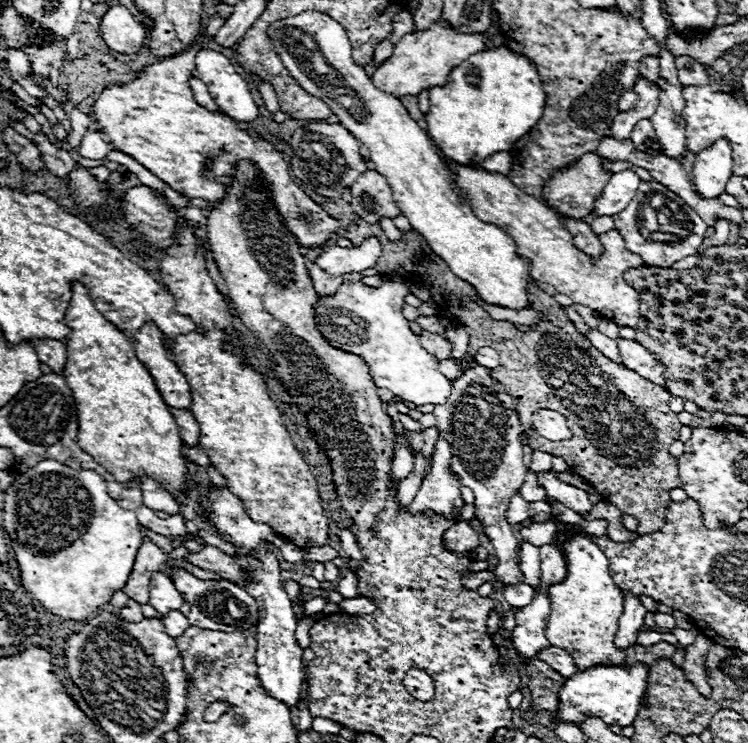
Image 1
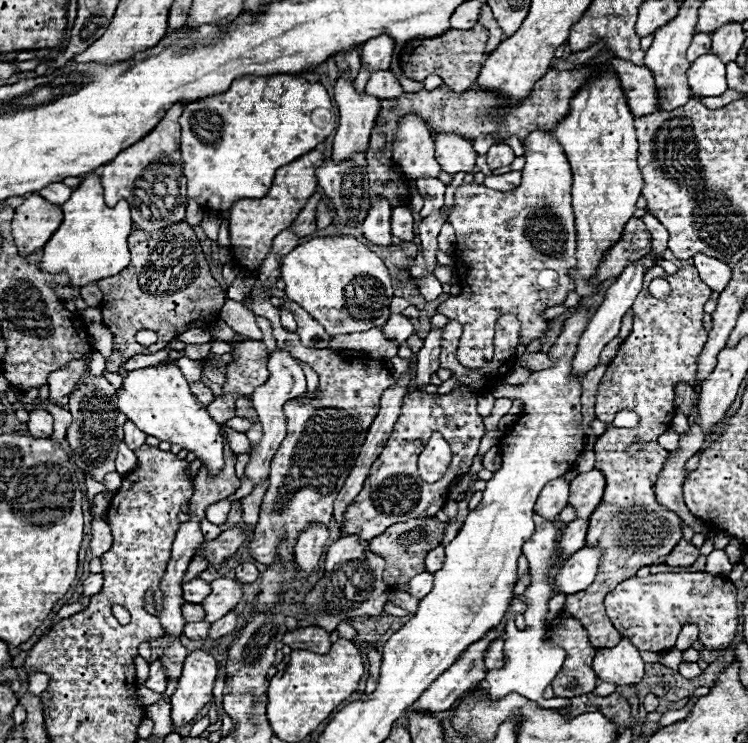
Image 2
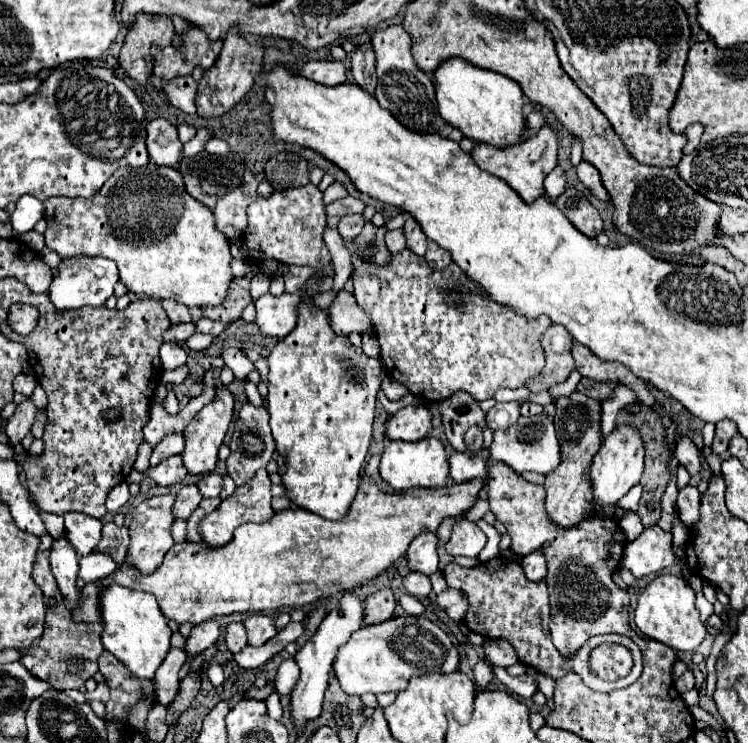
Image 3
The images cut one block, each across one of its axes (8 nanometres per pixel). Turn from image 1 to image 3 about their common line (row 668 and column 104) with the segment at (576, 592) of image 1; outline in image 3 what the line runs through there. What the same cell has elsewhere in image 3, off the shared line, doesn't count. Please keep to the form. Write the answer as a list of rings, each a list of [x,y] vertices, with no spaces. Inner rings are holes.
[[[366,468],[364,478],[360,480],[358,494],[350,506],[350,512],[334,522],[326,520],[314,512],[302,508],[288,508],[276,512],[268,524],[242,524],[234,532],[234,540],[224,548],[208,548],[204,542],[190,544],[180,542],[170,548],[162,566],[150,574],[142,576],[136,568],[122,564],[114,574],[104,580],[86,584],[81,590],[79,604],[72,611],[72,620],[76,623],[92,623],[100,620],[98,610],[98,594],[104,586],[120,584],[132,590],[150,592],[156,596],[162,614],[168,620],[176,620],[178,624],[190,622],[200,624],[214,616],[222,614],[254,614],[254,612],[276,612],[276,610],[294,610],[306,604],[312,604],[320,598],[328,598],[334,594],[352,592],[356,588],[366,586],[370,580],[388,570],[400,556],[406,554],[410,542],[422,532],[434,532],[442,524],[444,518],[456,518],[466,514],[474,502],[478,500],[484,488],[484,480],[470,480],[462,484],[450,484],[444,488],[412,488],[408,492],[392,492],[384,480],[380,480],[378,468]]]

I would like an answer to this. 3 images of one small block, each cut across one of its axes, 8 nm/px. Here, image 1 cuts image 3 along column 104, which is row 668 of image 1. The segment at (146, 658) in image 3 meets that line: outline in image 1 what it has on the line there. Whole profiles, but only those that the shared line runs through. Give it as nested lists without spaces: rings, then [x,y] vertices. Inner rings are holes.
[[[614,664],[614,666],[592,666],[584,672],[576,672],[572,678],[566,680],[566,684],[560,690],[560,706],[558,716],[562,720],[580,724],[588,714],[600,716],[606,724],[618,724],[618,726],[630,726],[636,718],[640,698],[648,684],[648,666],[644,664]]]

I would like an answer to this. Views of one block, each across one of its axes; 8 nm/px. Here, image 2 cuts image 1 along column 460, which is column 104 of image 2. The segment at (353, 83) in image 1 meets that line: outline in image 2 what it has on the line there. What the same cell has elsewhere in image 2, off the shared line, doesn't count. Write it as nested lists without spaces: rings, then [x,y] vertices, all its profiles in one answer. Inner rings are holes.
[[[88,176],[78,190],[72,192],[70,200],[62,206],[64,220],[58,232],[44,246],[44,256],[40,260],[40,270],[50,274],[68,274],[70,286],[88,286],[102,278],[110,278],[120,274],[128,262],[130,252],[126,246],[126,238],[130,234],[130,208],[128,202],[118,202],[114,208],[104,204],[104,190],[98,176]]]

